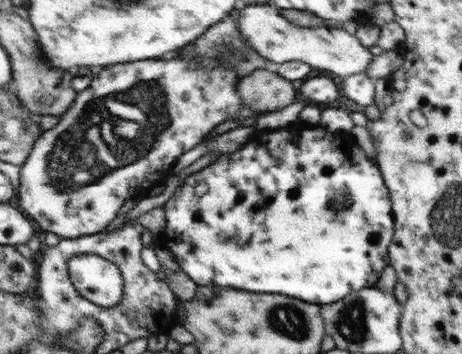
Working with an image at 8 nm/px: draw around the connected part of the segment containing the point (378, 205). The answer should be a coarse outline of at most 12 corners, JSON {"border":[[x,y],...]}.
{"border":[[277,128],[169,194],[197,286],[376,288],[394,217],[354,137]]}

